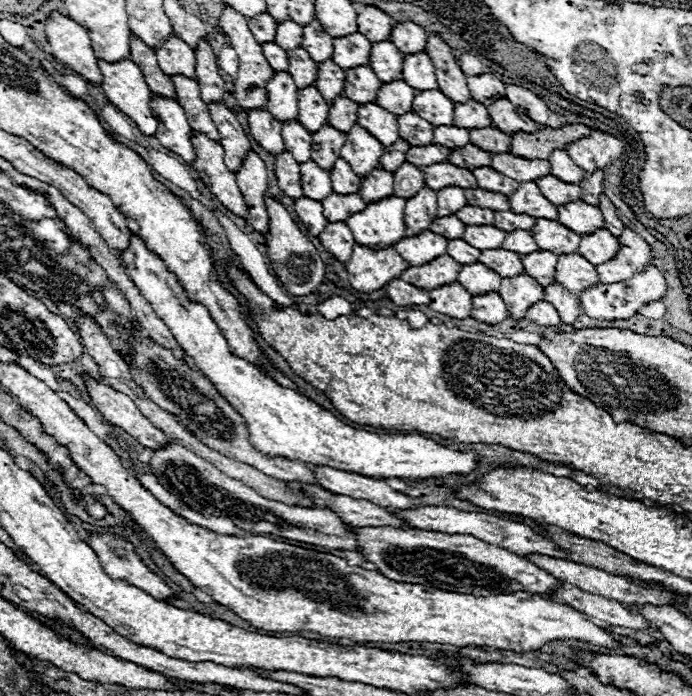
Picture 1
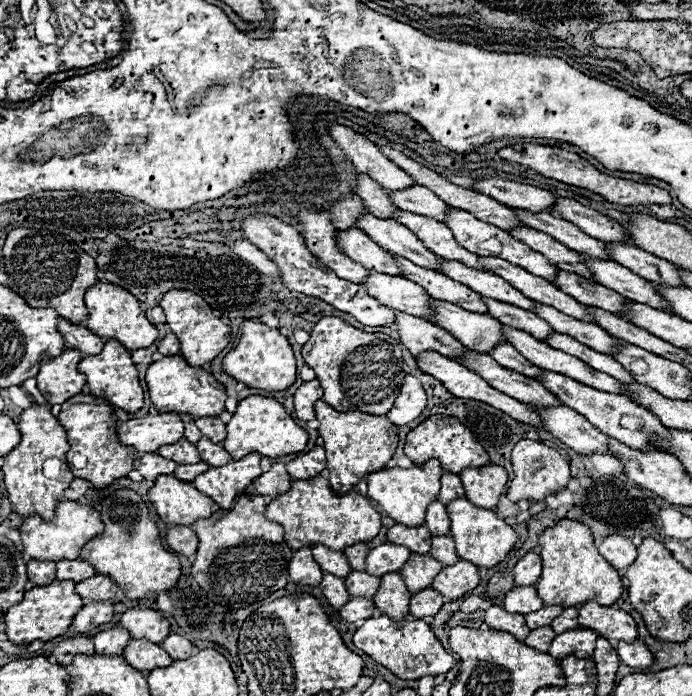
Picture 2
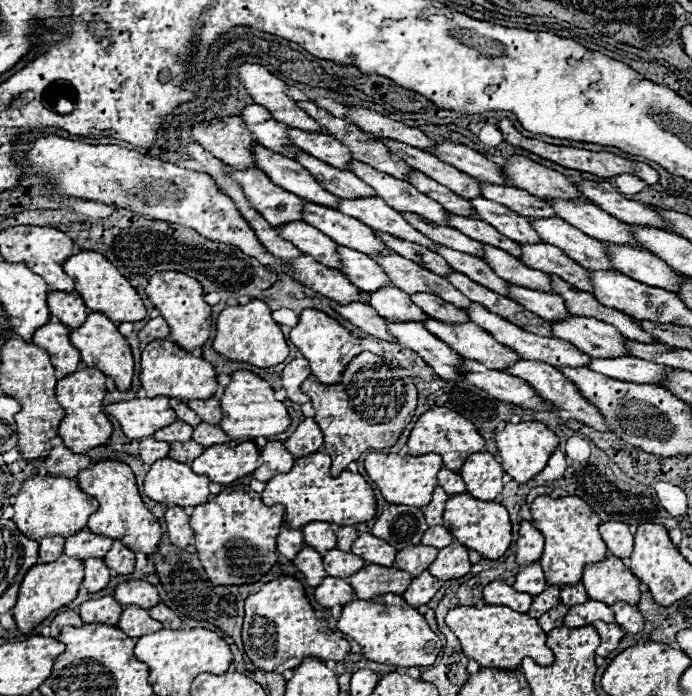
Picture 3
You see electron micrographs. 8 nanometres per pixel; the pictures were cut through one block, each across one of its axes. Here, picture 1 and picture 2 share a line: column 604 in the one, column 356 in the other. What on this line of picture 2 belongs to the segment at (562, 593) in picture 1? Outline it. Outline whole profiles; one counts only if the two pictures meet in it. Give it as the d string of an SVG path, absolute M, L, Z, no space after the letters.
M352 598L340 608L340 618L344 622L356 622L356 620L366 620L374 612L374 602L368 598Z

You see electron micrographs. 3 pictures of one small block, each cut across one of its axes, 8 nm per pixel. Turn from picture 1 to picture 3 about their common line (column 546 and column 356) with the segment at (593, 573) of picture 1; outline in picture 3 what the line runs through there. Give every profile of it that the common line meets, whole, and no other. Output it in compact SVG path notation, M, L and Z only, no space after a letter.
M338 548L326 552L324 556L324 568L328 572L328 576L338 576L338 578L350 578L354 572L364 568L364 560L356 554L350 552L342 552Z

